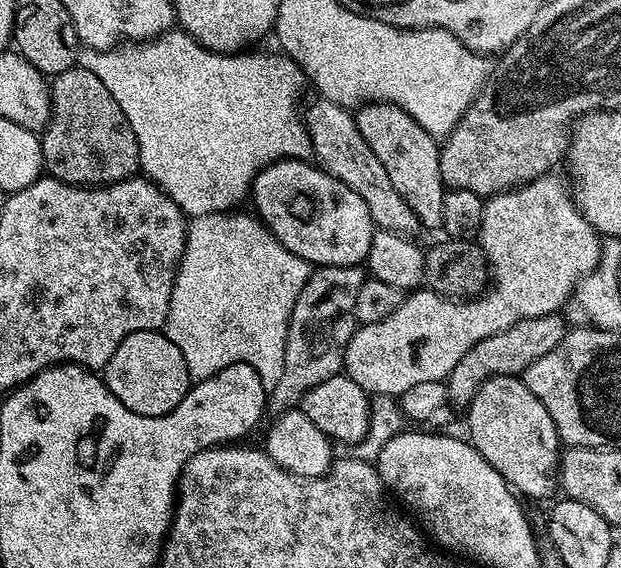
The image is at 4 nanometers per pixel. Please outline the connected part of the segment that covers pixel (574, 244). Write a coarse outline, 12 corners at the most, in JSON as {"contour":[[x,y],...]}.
{"contour":[[555,173],[490,196],[489,286],[416,289],[356,326],[368,396],[446,380],[485,337],[553,315],[601,236]]}

